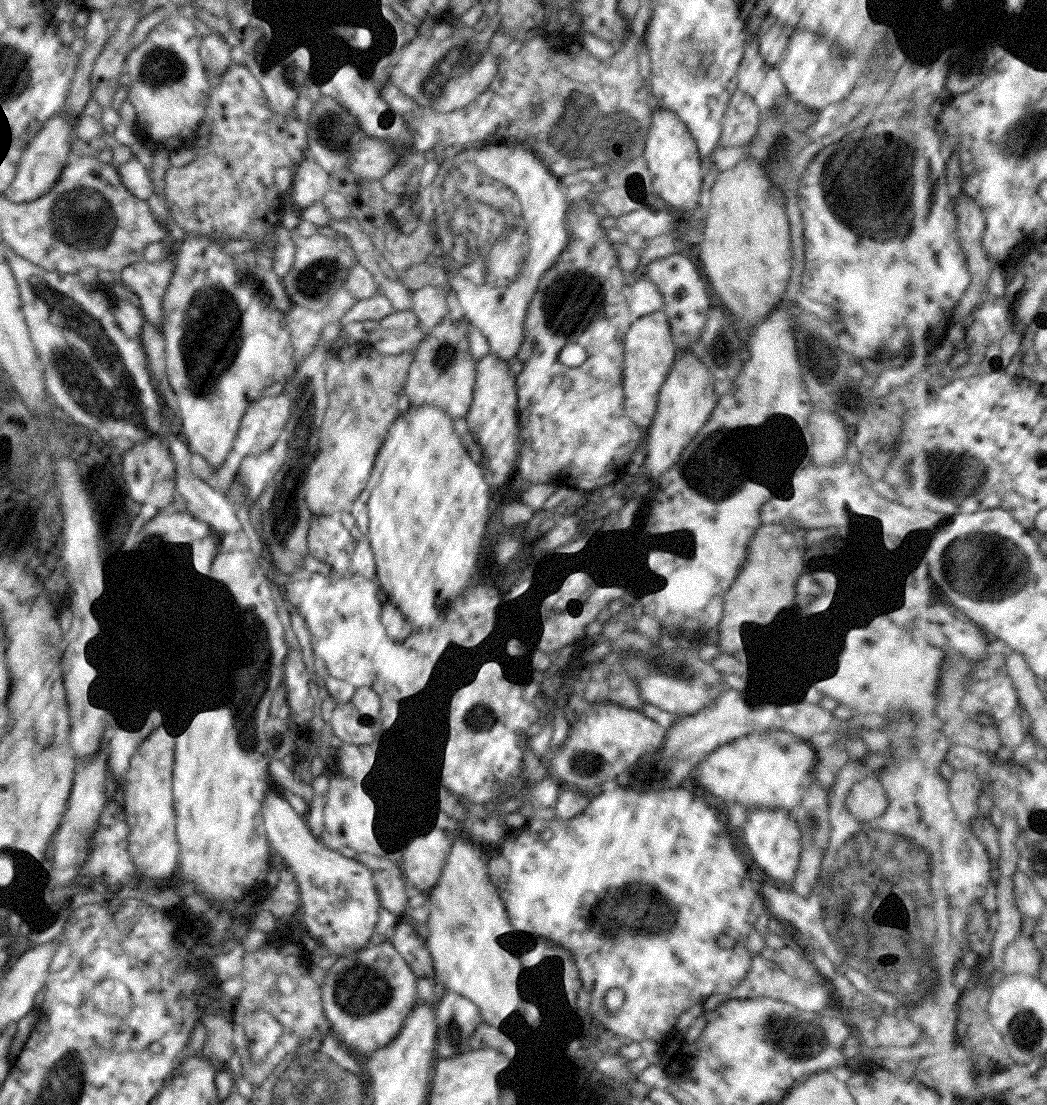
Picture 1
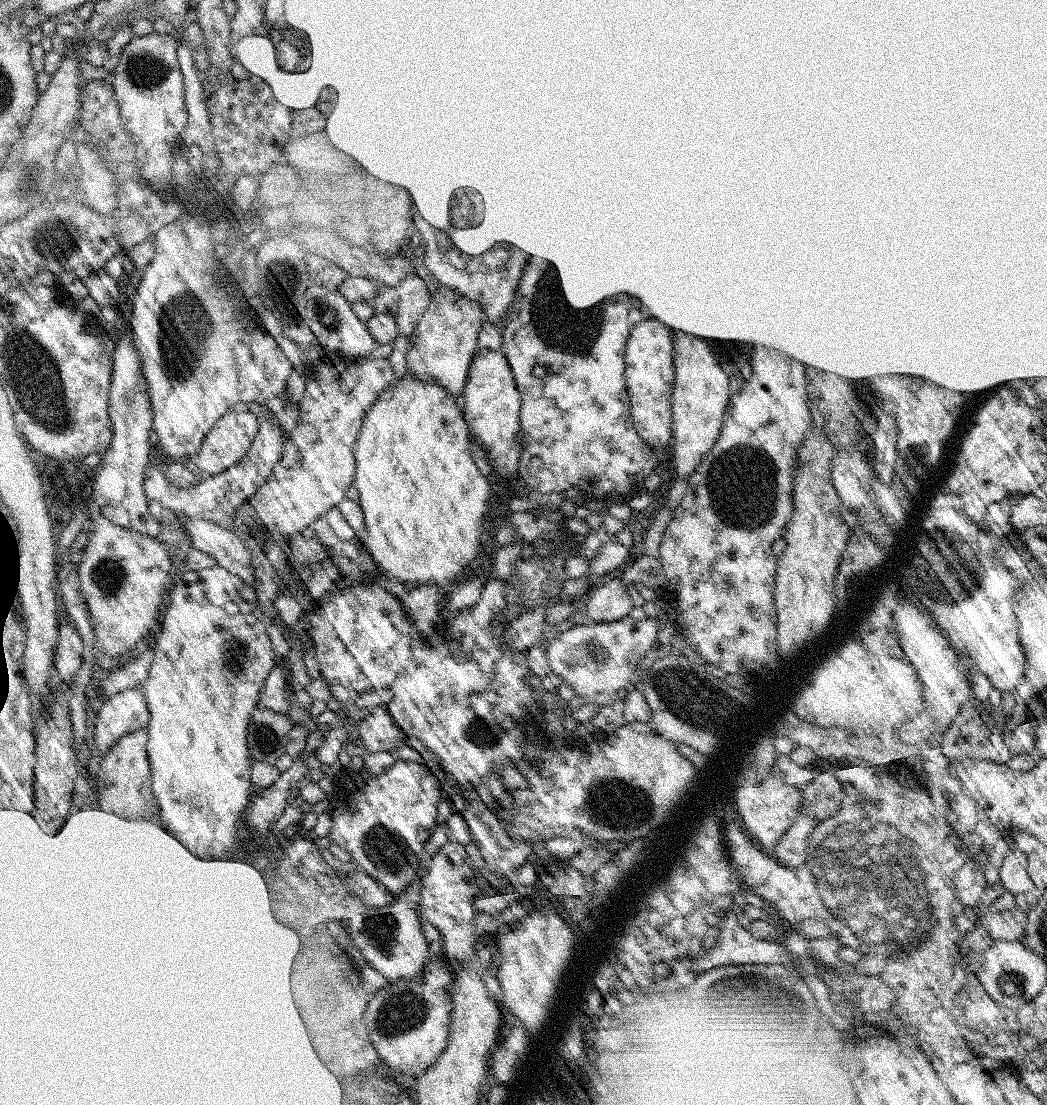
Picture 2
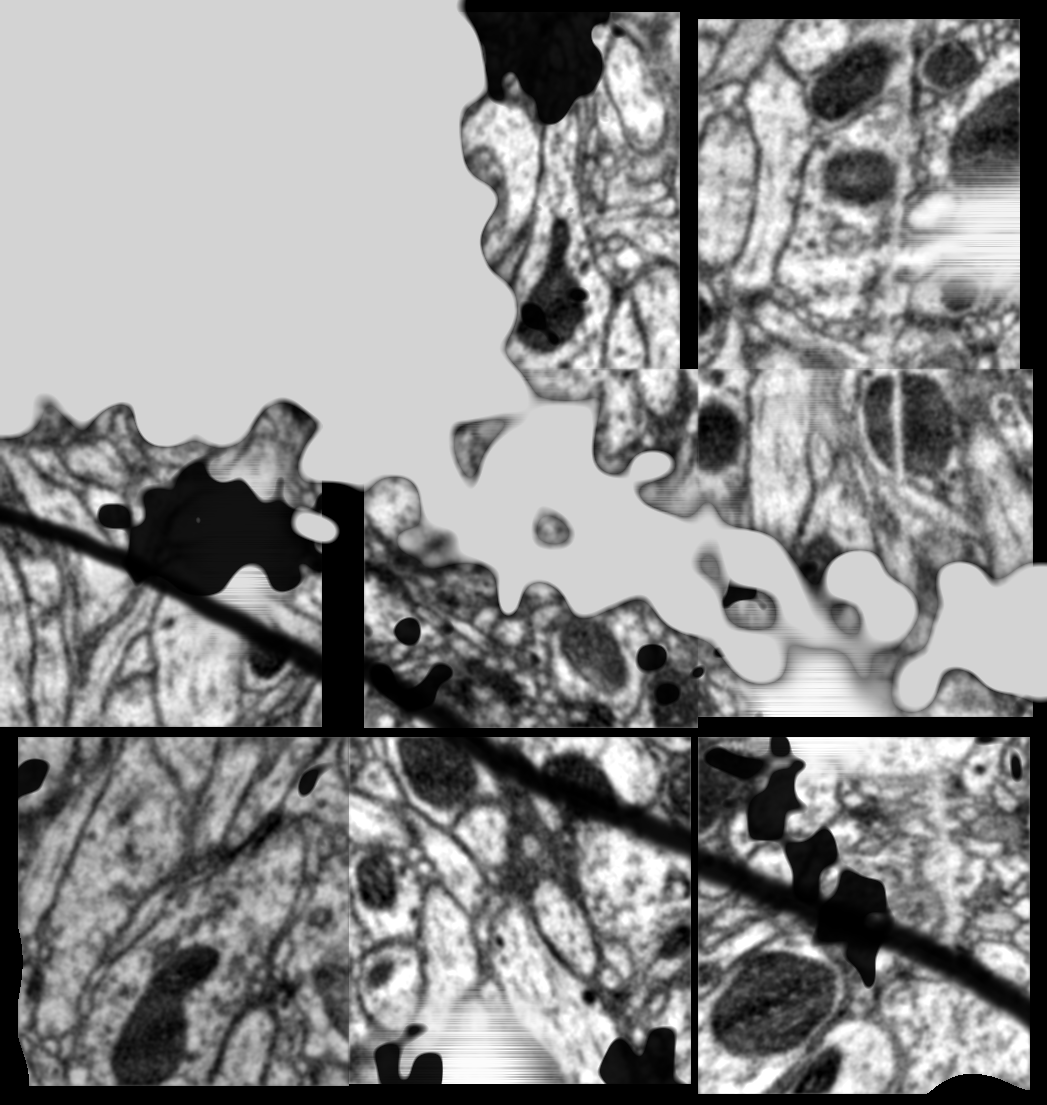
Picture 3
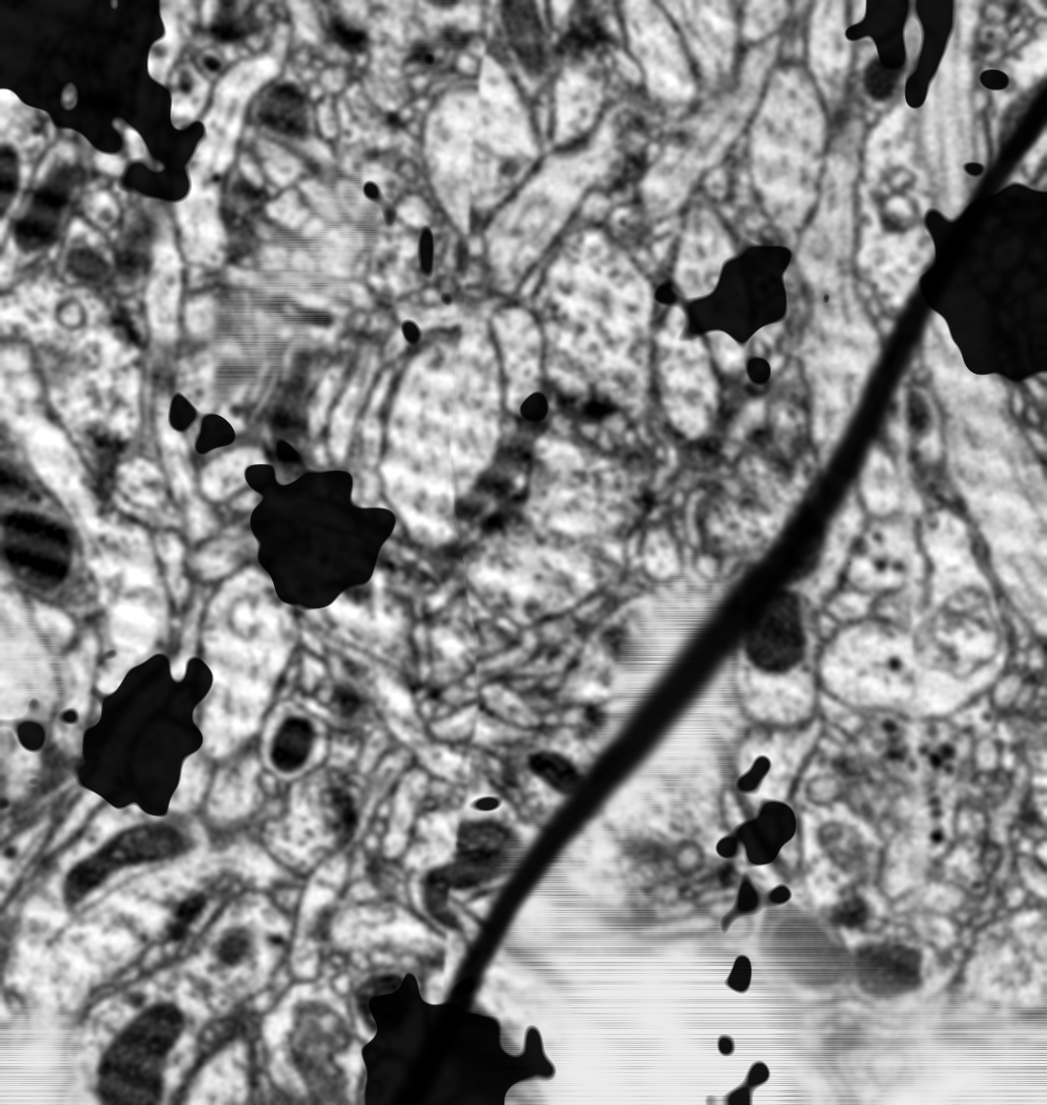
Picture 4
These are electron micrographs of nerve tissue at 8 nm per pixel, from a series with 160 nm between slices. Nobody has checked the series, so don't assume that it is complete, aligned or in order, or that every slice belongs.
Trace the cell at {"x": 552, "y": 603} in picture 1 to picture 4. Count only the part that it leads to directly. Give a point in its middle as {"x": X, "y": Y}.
{"x": 661, "y": 552}

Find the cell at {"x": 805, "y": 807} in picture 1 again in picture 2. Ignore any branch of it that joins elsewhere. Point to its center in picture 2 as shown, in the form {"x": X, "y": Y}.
{"x": 793, "y": 851}

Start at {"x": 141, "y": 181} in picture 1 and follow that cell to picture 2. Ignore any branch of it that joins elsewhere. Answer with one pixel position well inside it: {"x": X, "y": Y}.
{"x": 98, "y": 190}

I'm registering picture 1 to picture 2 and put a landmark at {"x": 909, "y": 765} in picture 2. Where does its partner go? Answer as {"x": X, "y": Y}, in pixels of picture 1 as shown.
{"x": 903, "y": 760}

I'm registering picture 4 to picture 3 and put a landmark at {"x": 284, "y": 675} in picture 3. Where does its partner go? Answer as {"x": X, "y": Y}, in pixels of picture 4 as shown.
{"x": 311, "y": 772}

